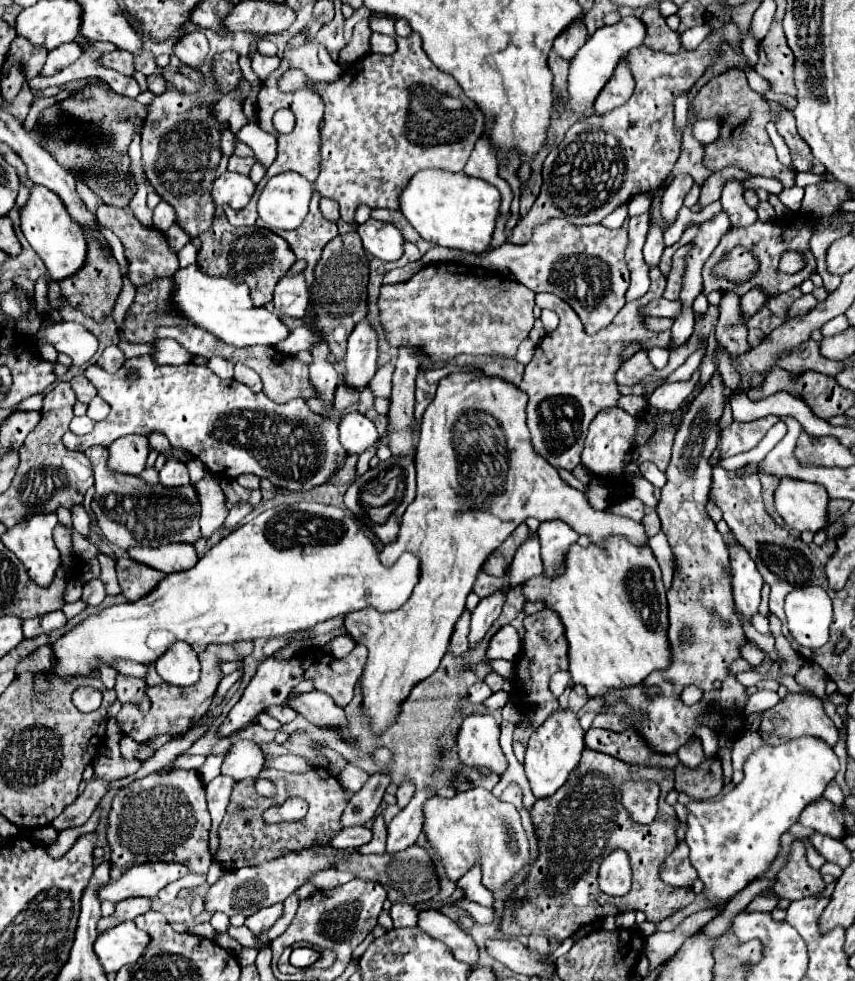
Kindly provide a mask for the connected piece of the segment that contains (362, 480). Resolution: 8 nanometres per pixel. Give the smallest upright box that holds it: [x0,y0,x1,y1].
[344,455,416,543]

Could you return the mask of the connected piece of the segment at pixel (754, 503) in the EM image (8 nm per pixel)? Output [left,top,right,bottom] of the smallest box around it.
[708,465,836,621]

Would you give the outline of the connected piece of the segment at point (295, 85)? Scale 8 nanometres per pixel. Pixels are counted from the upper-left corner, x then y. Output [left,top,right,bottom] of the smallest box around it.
[278,69,310,93]

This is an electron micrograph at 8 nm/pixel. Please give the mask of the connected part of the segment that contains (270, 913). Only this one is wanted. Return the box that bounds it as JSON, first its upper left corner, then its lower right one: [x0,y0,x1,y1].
[246,903,284,935]

